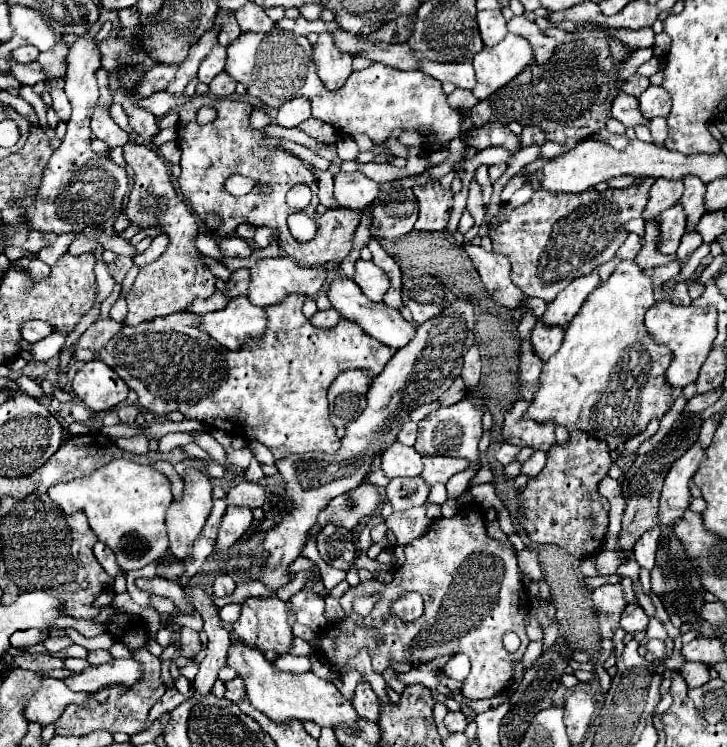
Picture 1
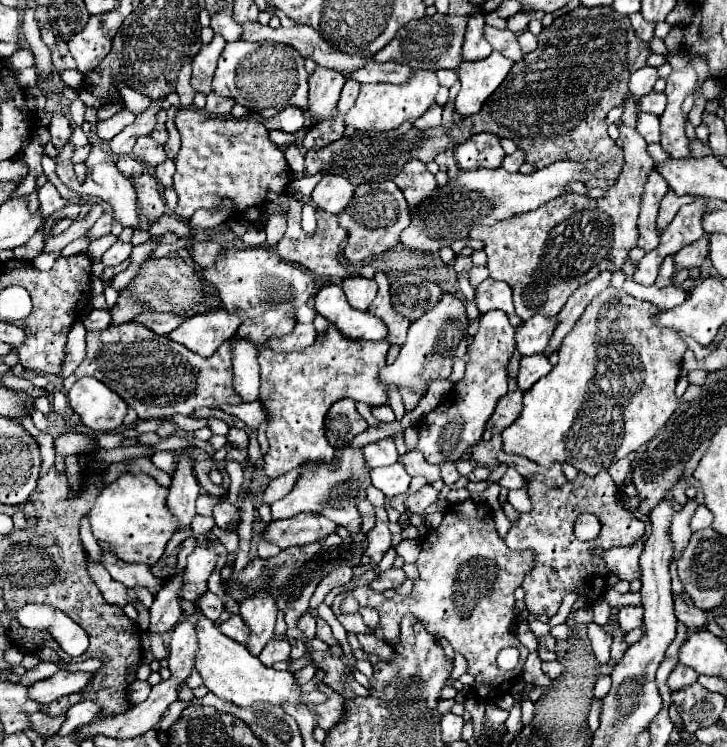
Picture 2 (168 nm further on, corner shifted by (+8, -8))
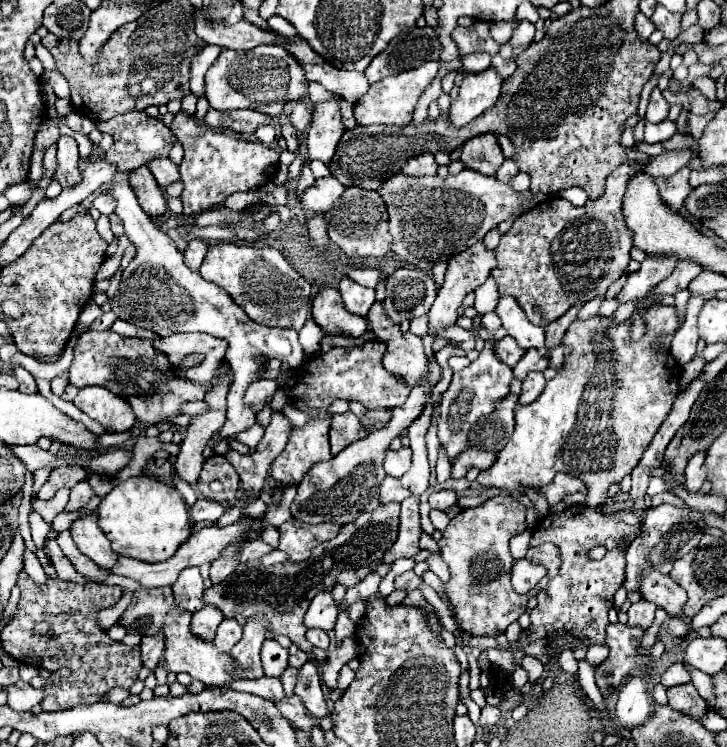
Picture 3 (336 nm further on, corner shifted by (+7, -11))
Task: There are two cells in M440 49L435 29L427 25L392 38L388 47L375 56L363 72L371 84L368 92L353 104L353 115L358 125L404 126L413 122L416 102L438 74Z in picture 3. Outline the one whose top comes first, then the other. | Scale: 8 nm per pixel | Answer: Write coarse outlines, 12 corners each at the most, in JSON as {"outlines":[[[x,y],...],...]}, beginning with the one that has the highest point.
{"outlines":[[[431,26],[392,38],[363,74],[371,83],[440,61]],[[428,61],[371,83],[354,105],[358,125],[413,122],[440,68]]]}

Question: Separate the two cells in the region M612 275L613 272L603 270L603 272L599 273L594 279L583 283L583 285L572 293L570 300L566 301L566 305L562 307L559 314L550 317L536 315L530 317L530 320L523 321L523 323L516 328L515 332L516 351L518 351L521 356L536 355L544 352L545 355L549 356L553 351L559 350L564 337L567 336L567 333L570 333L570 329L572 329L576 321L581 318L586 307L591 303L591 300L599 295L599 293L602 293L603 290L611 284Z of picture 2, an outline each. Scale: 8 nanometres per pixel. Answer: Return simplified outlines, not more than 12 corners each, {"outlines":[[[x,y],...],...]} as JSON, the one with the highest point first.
{"outlines":[[[603,270],[572,293],[559,311],[545,355],[559,350],[564,337],[591,300],[611,284]],[[558,314],[536,315],[515,332],[521,356],[544,353]]]}

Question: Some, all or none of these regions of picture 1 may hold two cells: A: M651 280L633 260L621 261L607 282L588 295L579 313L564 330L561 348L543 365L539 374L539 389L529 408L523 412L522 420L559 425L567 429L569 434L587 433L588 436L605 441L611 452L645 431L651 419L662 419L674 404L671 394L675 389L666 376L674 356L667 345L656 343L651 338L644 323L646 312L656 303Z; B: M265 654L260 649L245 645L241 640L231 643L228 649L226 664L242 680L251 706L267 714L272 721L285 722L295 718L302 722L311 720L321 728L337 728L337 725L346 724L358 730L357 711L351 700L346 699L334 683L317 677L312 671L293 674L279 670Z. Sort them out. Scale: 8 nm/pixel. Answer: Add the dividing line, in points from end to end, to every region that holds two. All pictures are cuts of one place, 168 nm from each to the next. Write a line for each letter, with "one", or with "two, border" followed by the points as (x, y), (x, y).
A: one
B: one

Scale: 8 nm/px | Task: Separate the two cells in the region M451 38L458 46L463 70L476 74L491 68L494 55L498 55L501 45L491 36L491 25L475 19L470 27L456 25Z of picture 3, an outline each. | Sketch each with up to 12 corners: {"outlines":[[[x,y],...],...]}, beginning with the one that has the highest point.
{"outlines":[[[475,19],[470,27],[456,25],[451,38],[459,57],[486,52],[498,55],[501,45],[491,25]],[[486,52],[461,57],[463,70],[476,74],[491,68],[493,57]]]}

